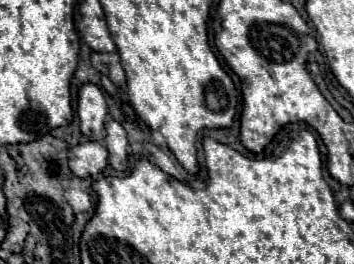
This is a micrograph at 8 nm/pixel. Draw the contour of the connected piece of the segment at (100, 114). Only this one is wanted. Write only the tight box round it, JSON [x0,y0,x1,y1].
[78,83,108,141]

